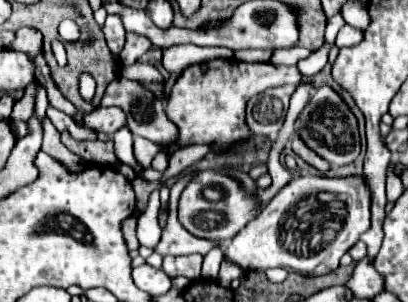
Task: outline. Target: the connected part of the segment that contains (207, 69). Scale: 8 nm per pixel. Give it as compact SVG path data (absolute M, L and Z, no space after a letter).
M210 60L186 68L172 86L166 114L178 126L180 136L172 150L190 144L212 144L212 148L230 146L240 140L248 140L250 130L246 126L246 102L266 88L284 84L298 84L300 72L296 66L274 64L248 64L238 60Z

